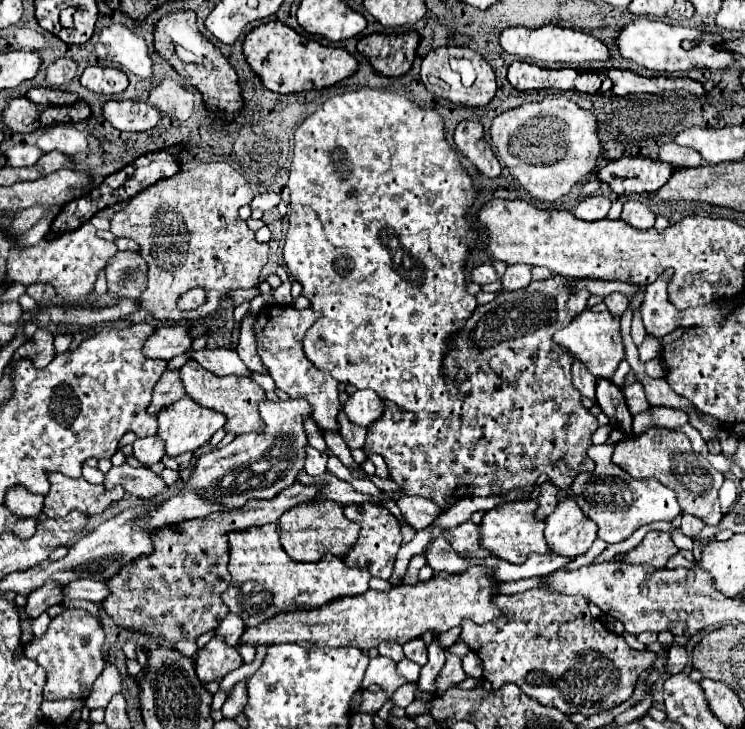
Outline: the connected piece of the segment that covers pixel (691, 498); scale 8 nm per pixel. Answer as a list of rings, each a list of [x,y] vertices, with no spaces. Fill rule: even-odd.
[[[659,426],[647,428],[639,436],[617,442],[615,452],[613,452],[613,462],[637,480],[657,478],[661,484],[675,490],[681,510],[701,518],[705,524],[715,526],[723,518],[717,492],[719,492],[725,476],[721,472],[717,472],[703,456],[693,454],[689,438],[683,432],[667,430],[667,428],[659,428]]]

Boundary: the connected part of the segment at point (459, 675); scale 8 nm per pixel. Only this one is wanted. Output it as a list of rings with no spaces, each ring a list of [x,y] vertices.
[[[447,654],[447,662],[445,662],[445,668],[441,672],[441,676],[437,678],[437,694],[445,692],[447,688],[455,686],[457,682],[465,680],[465,672],[461,668],[461,658],[455,656],[455,654]]]

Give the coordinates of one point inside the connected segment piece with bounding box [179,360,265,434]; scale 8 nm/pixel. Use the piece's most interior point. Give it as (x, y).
(237, 397)

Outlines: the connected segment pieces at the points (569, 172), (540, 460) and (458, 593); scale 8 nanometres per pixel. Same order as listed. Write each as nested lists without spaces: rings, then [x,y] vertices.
[[[559,96],[527,102],[499,114],[491,124],[491,140],[511,176],[533,198],[553,202],[569,194],[587,174],[595,172],[597,160],[603,158],[603,140],[597,128],[599,124],[589,110]]]
[[[553,274],[517,292],[497,294],[493,302],[477,306],[465,328],[453,338],[453,348],[443,362],[447,382],[455,382],[453,386],[461,394],[463,416],[441,418],[439,414],[427,412],[413,414],[393,402],[385,402],[383,416],[367,428],[363,450],[383,456],[391,480],[403,486],[403,492],[429,498],[445,510],[469,494],[489,496],[515,488],[531,490],[541,474],[547,474],[557,488],[569,488],[577,474],[593,472],[595,464],[587,456],[587,450],[593,444],[591,436],[599,428],[599,422],[583,408],[581,392],[571,382],[573,356],[553,344],[553,332],[565,328],[565,324],[579,316],[591,296],[585,290],[565,292],[569,280]]]
[[[469,568],[469,572],[461,572],[461,576],[453,576],[449,572],[435,574],[429,582],[419,582],[415,586],[401,584],[391,588],[389,592],[367,590],[359,596],[337,598],[335,602],[323,604],[315,610],[297,610],[283,612],[269,618],[265,624],[255,628],[247,628],[243,634],[243,644],[299,644],[303,648],[315,646],[355,646],[359,650],[371,650],[381,642],[393,640],[405,644],[413,638],[429,632],[447,632],[449,628],[461,626],[465,618],[475,624],[487,624],[501,616],[503,612],[493,604],[493,596],[497,596],[497,588],[493,588],[493,576],[485,576],[485,568]]]

